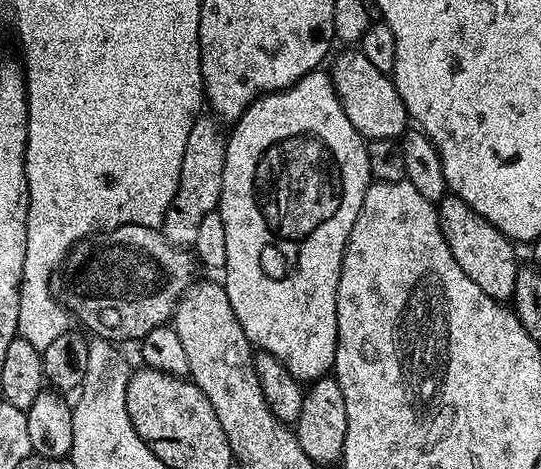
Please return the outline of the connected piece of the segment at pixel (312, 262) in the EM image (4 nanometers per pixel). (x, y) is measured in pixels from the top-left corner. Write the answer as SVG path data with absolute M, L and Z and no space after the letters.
M316 70L303 76L293 86L283 88L280 92L269 92L259 97L234 121L232 130L227 136L225 150L225 170L223 185L219 199L218 212L221 222L225 222L225 287L229 294L229 306L233 306L233 314L237 314L237 322L241 322L241 330L251 339L256 349L273 354L300 382L320 380L335 367L335 351L337 350L337 286L341 278L341 262L345 254L345 246L349 242L349 230L353 230L353 222L357 222L357 214L361 210L361 202L367 193L367 187L373 183L369 170L369 154L367 140L345 118L345 110L335 93L335 87L326 71Z

